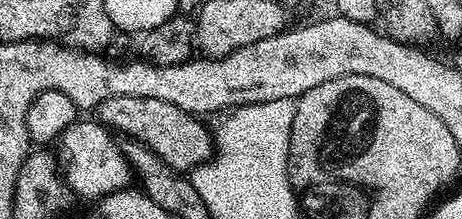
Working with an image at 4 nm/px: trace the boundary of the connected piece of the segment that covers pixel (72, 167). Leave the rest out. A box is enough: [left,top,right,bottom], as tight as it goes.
[59,119,133,199]

